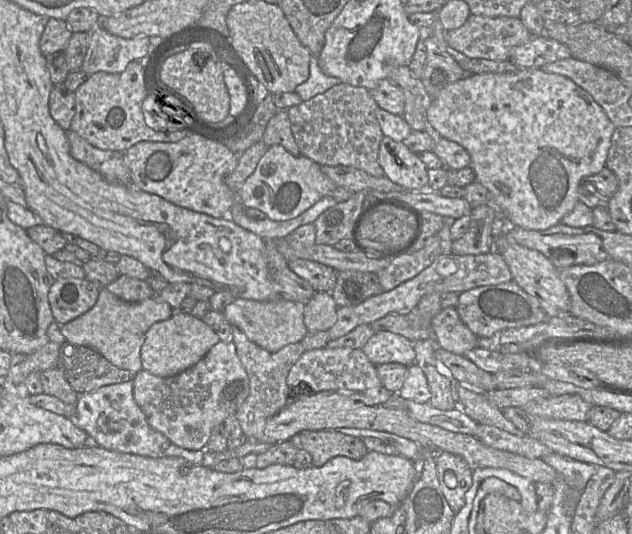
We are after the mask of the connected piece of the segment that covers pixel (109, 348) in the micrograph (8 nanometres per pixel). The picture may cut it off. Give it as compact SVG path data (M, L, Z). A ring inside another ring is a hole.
M101 288L94 306L74 320L60 325L60 330L67 342L91 348L114 366L135 376L142 370L140 350L147 331L154 323L169 319L172 311L173 308L157 296L129 303Z

